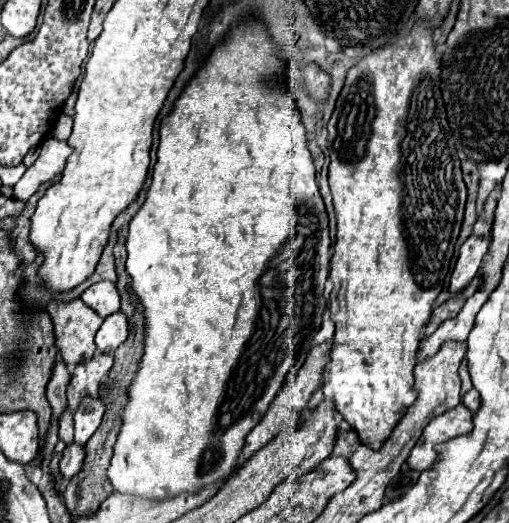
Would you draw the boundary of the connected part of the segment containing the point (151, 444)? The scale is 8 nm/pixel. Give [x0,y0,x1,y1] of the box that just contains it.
[107,21,329,499]

